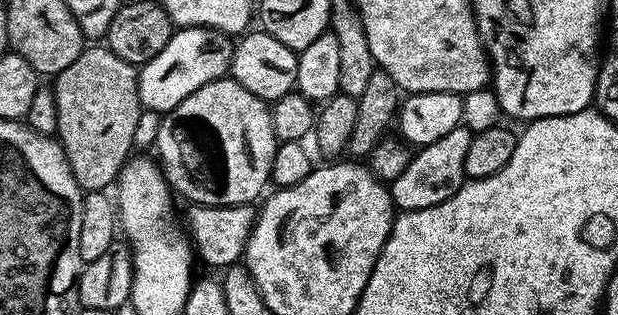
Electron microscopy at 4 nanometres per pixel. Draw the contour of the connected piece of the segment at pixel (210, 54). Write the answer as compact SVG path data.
M183 27L149 61L141 64L138 73L138 96L147 111L165 113L176 109L184 97L192 97L196 89L223 78L230 70L235 40L211 27Z

